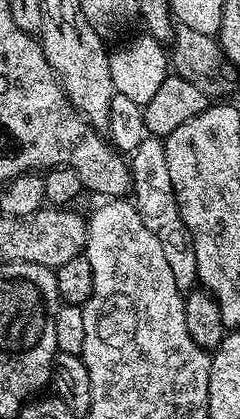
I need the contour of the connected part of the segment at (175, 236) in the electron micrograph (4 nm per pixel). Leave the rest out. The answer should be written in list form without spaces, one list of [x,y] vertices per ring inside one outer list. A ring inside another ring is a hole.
[[[148,136],[137,144],[137,148],[129,156],[131,168],[131,189],[133,205],[141,216],[141,224],[161,240],[161,249],[165,252],[165,261],[173,271],[173,281],[180,292],[196,289],[199,273],[197,272],[197,256],[193,252],[193,244],[185,224],[181,220],[181,212],[177,204],[177,196],[173,192],[173,180],[169,180],[169,164],[165,164],[164,139]]]

